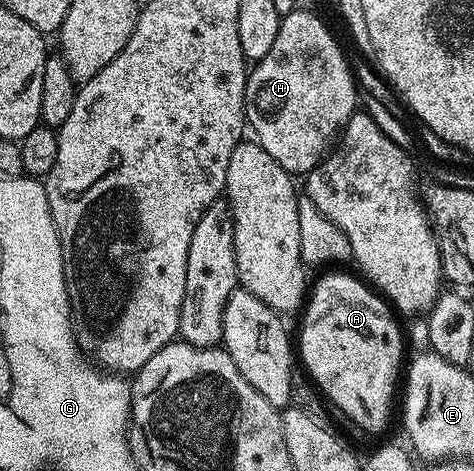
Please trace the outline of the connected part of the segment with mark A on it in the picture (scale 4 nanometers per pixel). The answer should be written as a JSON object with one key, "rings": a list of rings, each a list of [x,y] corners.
{"rings":[[[327,272],[323,279],[319,283],[314,283],[313,289],[309,294],[309,301],[306,303],[305,311],[307,315],[303,318],[303,331],[300,332],[299,338],[297,334],[297,354],[303,357],[303,366],[311,373],[311,378],[317,385],[323,389],[323,394],[352,422],[355,426],[360,426],[363,430],[368,430],[371,434],[379,434],[387,426],[387,421],[391,418],[391,405],[396,405],[397,402],[397,390],[395,394],[395,381],[400,381],[401,367],[403,362],[403,334],[399,331],[397,323],[391,319],[392,311],[389,309],[388,303],[384,301],[382,297],[366,281],[354,278],[351,274],[339,274],[343,272]]]}

